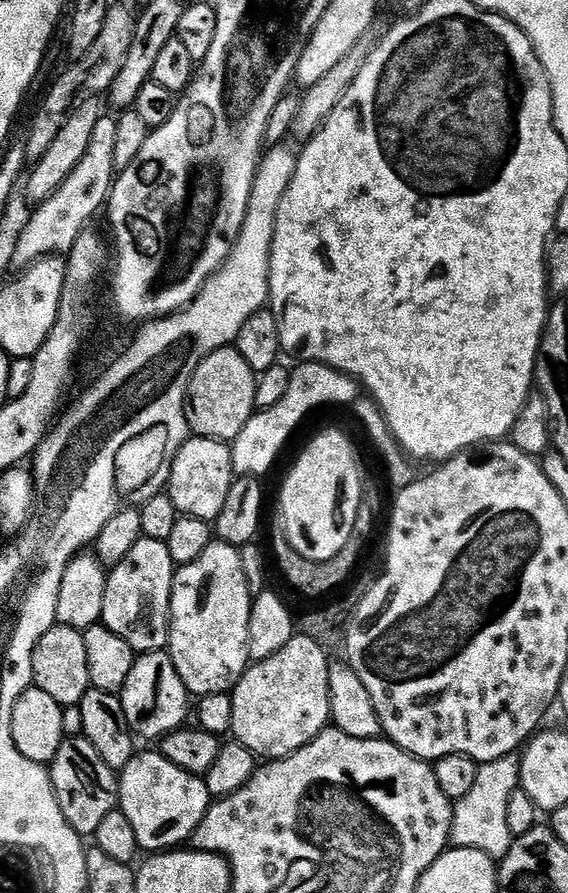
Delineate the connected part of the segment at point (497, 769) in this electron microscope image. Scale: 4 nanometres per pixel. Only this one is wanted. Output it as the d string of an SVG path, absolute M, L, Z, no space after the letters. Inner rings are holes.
M517 753L503 756L494 762L478 766L474 787L466 798L453 807L451 843L455 847L480 849L496 861L509 852L514 837L510 834L506 819L506 805L510 794L517 791L520 780L520 756Z

